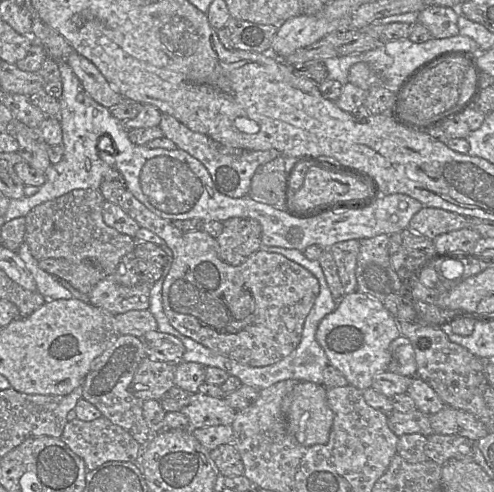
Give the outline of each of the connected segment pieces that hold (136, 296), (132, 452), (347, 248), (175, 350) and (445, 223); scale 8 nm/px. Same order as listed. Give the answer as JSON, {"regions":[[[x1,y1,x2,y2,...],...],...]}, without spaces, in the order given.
{"regions":[[[114,274,107,275,88,294,89,303,112,314,146,310,150,305,150,287,144,282,124,286,114,279]],[[103,416,92,421,82,421,78,418,68,421,60,439,83,459,88,471,109,461,135,463,141,449,141,444,127,431]],[[359,240,338,242,329,249,336,262,345,294,358,291,356,266,359,249]],[[156,330,147,332,141,340,149,359,169,364,182,362,185,347,175,336]],[[423,207,411,219,409,229,431,240,469,227,469,218,440,208]]]}

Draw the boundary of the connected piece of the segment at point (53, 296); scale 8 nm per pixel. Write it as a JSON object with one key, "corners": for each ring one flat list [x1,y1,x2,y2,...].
{"corners":[[25,241,17,251,27,269,31,272,37,286,37,291,42,294,46,300,71,299,71,292,66,289,55,276,45,272,38,266,38,260,35,259]]}

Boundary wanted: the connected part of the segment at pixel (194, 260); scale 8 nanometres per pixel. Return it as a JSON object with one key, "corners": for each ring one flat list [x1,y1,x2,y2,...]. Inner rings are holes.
{"corners":[[103,180,99,187,100,192,102,193,103,197,106,201,110,201,118,206,120,206,130,217,132,217,134,220,137,221,137,223,140,225,140,227,144,227,146,229,149,229,150,231,156,233,159,237,161,237,167,245,171,248,173,252,173,262,171,265,171,268,164,280,163,287,162,287,162,302,163,302,163,309,164,312,169,320,169,323,182,335,189,337,193,339,194,341,202,344,206,348,210,349,214,353,224,356,228,359,234,360,240,364,250,366,250,367,265,367,272,364,275,364,285,357,287,357,291,352,293,352,297,346,299,345,301,338,302,338,302,332,303,332,303,326,305,319,309,312,311,311,316,298,319,295,320,292,320,284,318,279,306,268,303,266,297,264,294,261,291,261,287,259,285,256,274,253,274,252,267,252,264,249,259,249,256,252,254,252,249,258,243,262,240,265,232,266,219,257,219,245,217,243,216,238,212,237,208,233,202,230,197,231,182,231,175,227,171,220,164,219,158,215,156,215,154,212,150,211,143,203,141,203,135,196,127,189,125,184,122,184,117,181,107,181],[247,294,250,294,252,296,252,299,255,303,254,311,249,314,246,318,242,320,237,320,233,317,230,311,230,303,232,303,232,300,237,300,239,297,244,296,247,299]]}

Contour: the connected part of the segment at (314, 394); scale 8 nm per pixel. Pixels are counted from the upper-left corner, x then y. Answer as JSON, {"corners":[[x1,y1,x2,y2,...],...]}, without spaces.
{"corners":[[298,382,290,393,288,421,298,444,305,447,326,444,334,421,334,413,327,404,326,387]]}

